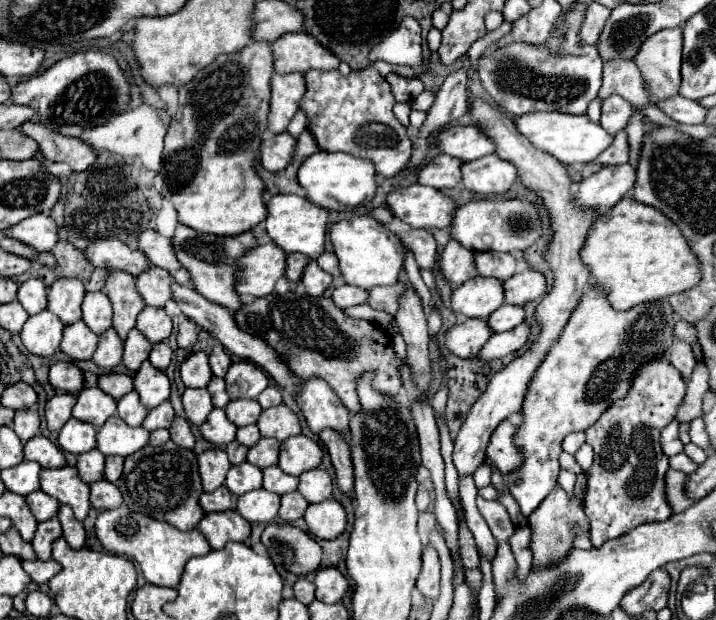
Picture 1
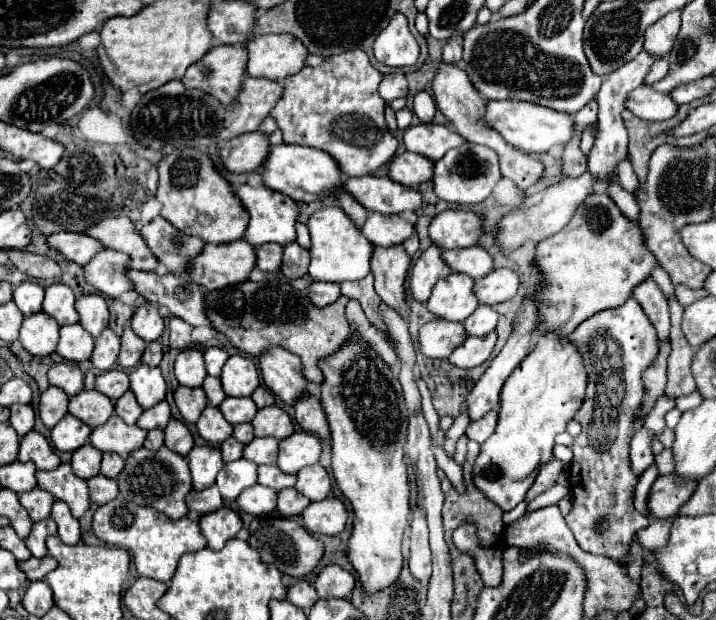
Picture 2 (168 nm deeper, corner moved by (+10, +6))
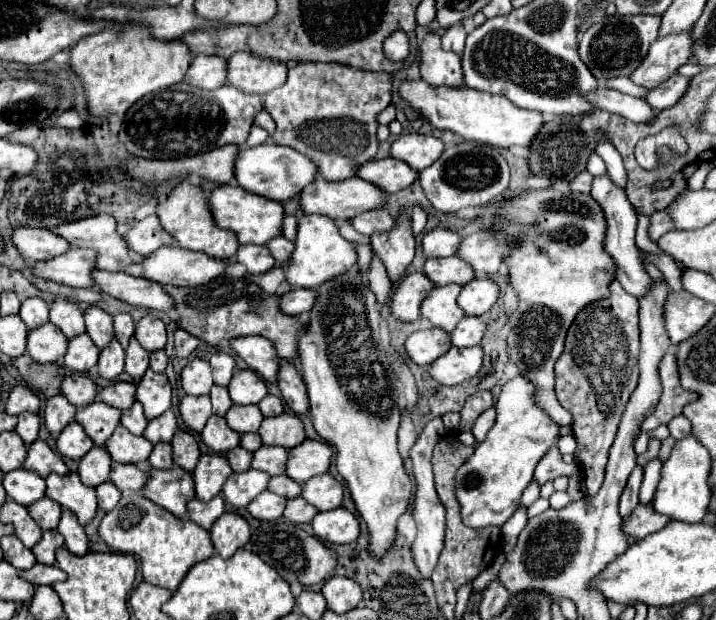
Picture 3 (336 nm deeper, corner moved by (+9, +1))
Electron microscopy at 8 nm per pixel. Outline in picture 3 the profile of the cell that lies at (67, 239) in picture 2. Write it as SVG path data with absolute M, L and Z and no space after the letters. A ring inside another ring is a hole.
M13 227L11 241L15 249L25 257L25 259L49 259L49 255L61 255L67 251L67 243L59 239L59 235L51 235L47 229L35 229L35 227Z

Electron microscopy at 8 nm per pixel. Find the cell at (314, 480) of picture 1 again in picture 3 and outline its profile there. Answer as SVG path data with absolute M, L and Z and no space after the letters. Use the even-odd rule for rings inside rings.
M329 473L311 477L307 483L303 483L303 495L305 501L309 501L319 511L337 509L343 503L343 485L333 479Z

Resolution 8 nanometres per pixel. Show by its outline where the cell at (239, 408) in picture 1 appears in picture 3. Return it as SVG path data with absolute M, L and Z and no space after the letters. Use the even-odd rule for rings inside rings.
M233 405L231 411L227 411L225 415L227 419L227 425L237 431L237 433L249 433L249 431L257 431L261 421L263 421L263 415L259 411L257 405Z

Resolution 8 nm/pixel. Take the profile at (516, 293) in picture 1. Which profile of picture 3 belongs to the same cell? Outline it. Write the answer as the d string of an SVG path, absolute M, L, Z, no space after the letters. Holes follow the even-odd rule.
M473 279L467 285L461 287L461 293L457 297L459 307L465 311L465 315L485 315L497 301L499 287L491 279Z

